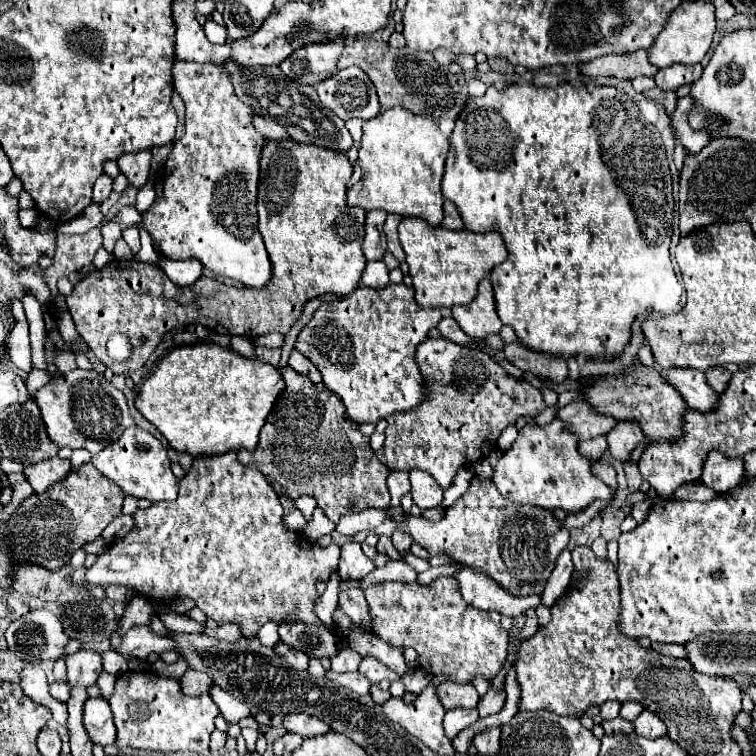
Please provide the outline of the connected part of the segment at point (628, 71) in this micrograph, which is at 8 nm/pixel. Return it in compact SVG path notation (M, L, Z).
M639 49L635 53L623 53L623 55L607 55L599 57L589 63L581 63L579 71L587 77L617 77L617 79L635 79L639 75L655 77L659 71L655 65L649 63L647 51Z

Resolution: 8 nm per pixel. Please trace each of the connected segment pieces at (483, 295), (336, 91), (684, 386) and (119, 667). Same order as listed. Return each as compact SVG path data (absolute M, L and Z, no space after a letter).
M487 277L479 283L479 291L469 307L467 305L453 307L453 319L457 321L459 329L473 339L483 339L485 335L499 333L503 323L497 317L493 287Z
M347 67L317 85L321 103L341 119L373 119L379 113L379 101L371 79L359 67Z
M669 369L667 381L683 395L687 405L697 411L711 411L715 403L719 403L719 393L711 391L707 377L703 371L695 369Z
M113 649L105 651L105 653L103 653L103 659L105 659L105 661L103 661L103 663L105 663L103 669L105 669L107 673L111 673L111 675L121 675L121 673L127 671L127 663L129 663L129 661L127 661L125 657L121 657L119 653L115 653Z

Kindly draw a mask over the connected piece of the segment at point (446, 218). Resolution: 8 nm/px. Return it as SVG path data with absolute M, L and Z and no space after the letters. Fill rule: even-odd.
M445 199L443 203L443 221L441 221L441 227L445 229L463 229L463 221L461 221L461 215L457 213L455 205L451 201Z

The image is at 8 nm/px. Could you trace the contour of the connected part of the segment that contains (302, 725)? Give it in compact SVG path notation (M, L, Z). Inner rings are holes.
M289 713L283 719L283 725L289 733L297 733L301 737L317 737L331 731L327 723L323 723L319 717L309 715L309 713Z

